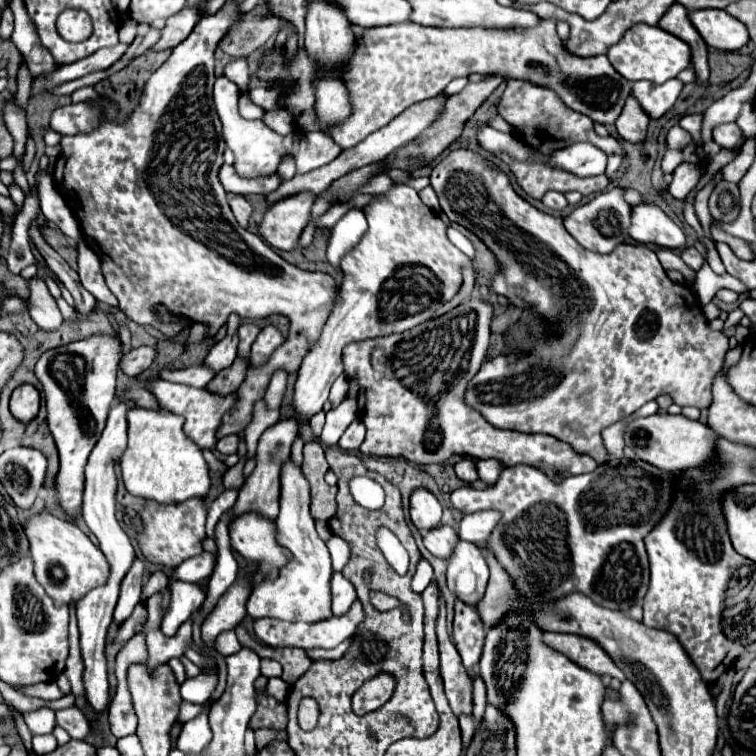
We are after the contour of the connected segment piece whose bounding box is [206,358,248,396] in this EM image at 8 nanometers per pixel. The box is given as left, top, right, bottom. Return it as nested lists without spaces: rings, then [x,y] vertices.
[[[238,358],[230,370],[218,372],[218,374],[214,376],[214,380],[206,386],[206,390],[208,390],[210,394],[218,394],[218,396],[228,396],[228,394],[232,394],[232,392],[240,386],[240,382],[242,382],[242,378],[244,378],[244,374],[246,374],[246,368],[248,368],[246,362],[242,362],[242,360]]]

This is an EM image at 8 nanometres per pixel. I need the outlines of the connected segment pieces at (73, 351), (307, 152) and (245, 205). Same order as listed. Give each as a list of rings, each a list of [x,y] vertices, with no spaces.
[[[94,334],[42,354],[36,364],[36,376],[46,390],[46,424],[60,458],[60,468],[56,474],[56,500],[64,514],[74,522],[80,518],[82,508],[84,466],[104,430],[106,414],[114,400],[120,356],[120,338],[110,334]]]
[[[226,76],[216,78],[216,84],[214,84],[216,112],[224,126],[224,140],[236,156],[234,168],[244,178],[258,178],[262,174],[272,174],[284,156],[294,156],[298,172],[304,174],[304,172],[310,172],[314,168],[320,168],[320,166],[332,162],[342,152],[342,148],[330,136],[326,136],[322,132],[310,132],[310,134],[290,132],[288,136],[280,136],[280,134],[272,132],[262,120],[244,120],[238,114],[238,98],[240,98],[240,90],[234,82],[230,82]]]
[[[234,196],[234,198],[230,200],[230,208],[232,208],[238,224],[246,228],[246,226],[248,226],[248,218],[250,218],[250,214],[252,214],[252,210],[254,210],[252,204],[250,204],[244,196]]]

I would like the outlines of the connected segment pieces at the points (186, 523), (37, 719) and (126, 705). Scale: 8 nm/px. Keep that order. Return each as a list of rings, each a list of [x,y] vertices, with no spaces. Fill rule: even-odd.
[[[190,498],[190,502],[182,502],[178,506],[146,500],[140,512],[142,526],[136,530],[138,548],[144,554],[146,562],[158,564],[162,568],[176,568],[186,558],[202,554],[204,552],[202,542],[206,540],[206,530],[204,530],[206,512],[208,512],[206,502],[202,498]]]
[[[40,708],[34,712],[24,714],[24,722],[28,724],[28,730],[36,736],[36,734],[50,734],[56,726],[56,718],[54,718],[54,710],[50,708]]]
[[[118,678],[118,688],[116,688],[116,696],[110,702],[108,718],[110,718],[110,730],[116,738],[124,738],[124,736],[136,732],[138,718],[134,714],[126,678]]]

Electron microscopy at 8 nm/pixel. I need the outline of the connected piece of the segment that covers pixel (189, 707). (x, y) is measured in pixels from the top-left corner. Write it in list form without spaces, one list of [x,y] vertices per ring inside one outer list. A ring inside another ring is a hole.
[[[182,702],[182,704],[180,704],[180,714],[178,714],[176,722],[178,722],[178,724],[184,724],[184,722],[192,720],[194,716],[198,716],[198,714],[200,714],[200,710],[202,710],[202,706],[196,706],[196,704]]]

